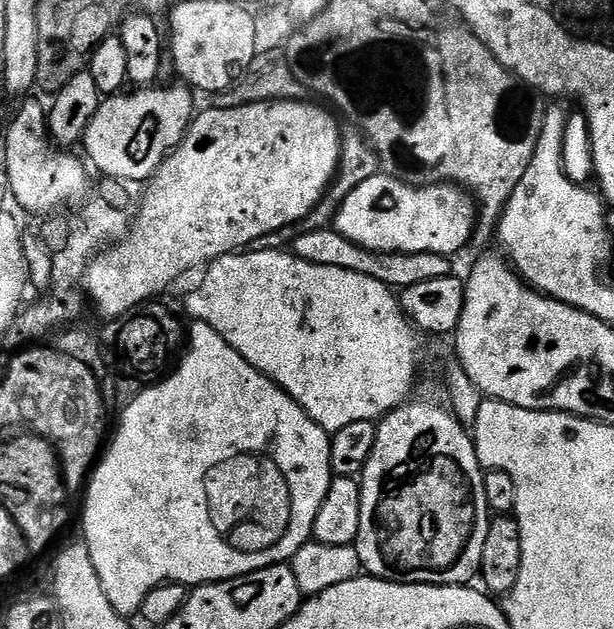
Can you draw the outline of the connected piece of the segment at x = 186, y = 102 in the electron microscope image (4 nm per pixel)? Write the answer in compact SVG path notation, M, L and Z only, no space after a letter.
M187 85L159 86L135 89L132 95L120 93L100 102L81 140L81 147L87 150L86 158L94 170L96 167L111 179L128 179L131 183L142 184L150 180L167 156L179 146L196 114L196 96Z

